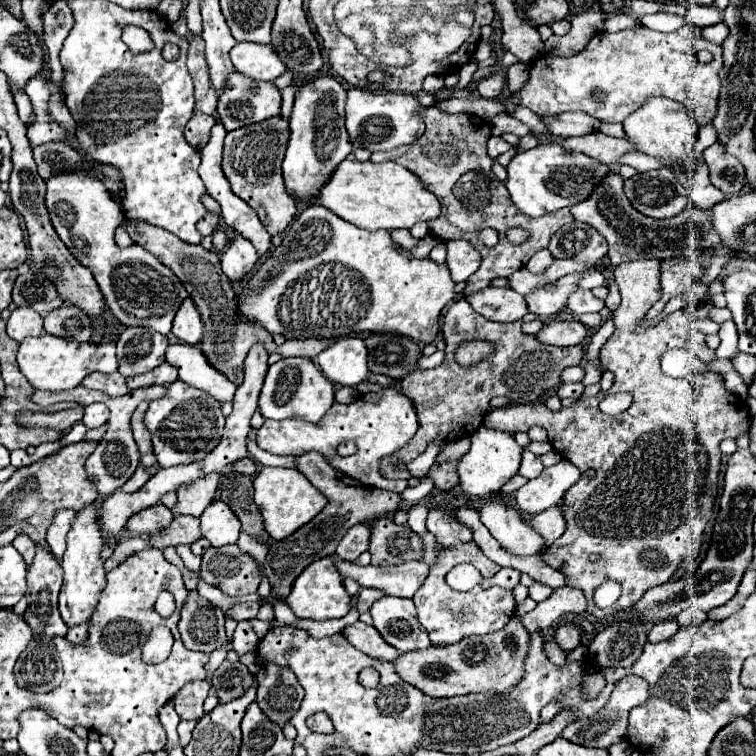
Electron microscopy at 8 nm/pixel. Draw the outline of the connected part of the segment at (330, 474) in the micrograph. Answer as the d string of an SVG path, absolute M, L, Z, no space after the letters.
M308 451L308 453L300 455L300 457L296 457L296 469L308 477L308 481L328 499L328 503L310 523L306 523L304 527L294 531L284 541L278 541L278 543L274 543L270 547L268 569L264 569L264 575L270 579L272 593L278 595L278 597L286 597L290 593L292 581L302 573L304 567L308 567L316 559L334 555L340 537L344 537L344 533L352 525L376 521L378 517L386 517L386 515L396 513L400 509L400 505L404 507L400 493L358 485L356 479L336 471L322 453Z

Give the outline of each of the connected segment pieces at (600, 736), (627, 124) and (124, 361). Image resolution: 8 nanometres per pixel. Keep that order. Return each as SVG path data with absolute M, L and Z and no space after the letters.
M626 675L624 679L618 681L618 689L612 693L610 701L606 707L602 707L594 717L586 717L586 719L578 719L574 723L570 723L564 731L562 731L562 737L572 741L572 743L578 743L582 747L604 747L608 749L610 745L622 741L626 737L626 727L628 727L628 711L632 707L638 707L638 705L644 705L644 701L648 701L650 697L650 691L648 691L648 683L642 679L642 677L636 677L636 675Z
M650 97L640 109L624 119L624 133L632 143L636 143L636 149L646 155L662 157L666 163L684 161L690 169L696 165L692 147L698 139L698 127L692 121L692 113L688 113L678 101L672 101L668 97Z
M126 327L116 341L116 357L120 363L118 373L124 377L148 373L148 371L152 371L164 363L166 349L168 349L168 339L164 335L154 333L152 329L144 329L144 327Z

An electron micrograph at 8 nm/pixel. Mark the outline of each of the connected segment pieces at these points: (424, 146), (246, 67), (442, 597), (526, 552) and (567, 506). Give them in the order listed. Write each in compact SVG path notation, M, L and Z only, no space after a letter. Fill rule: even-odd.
M434 105L424 107L422 113L424 113L424 123L426 123L426 133L418 141L406 145L406 149L372 153L370 161L372 163L384 163L384 161L400 163L402 167L412 171L416 177L420 177L422 185L430 193L436 195L436 199L442 203L442 215L440 215L440 218L427 222L430 233L436 239L440 239L440 241L464 239L464 241L480 247L478 231L484 229L484 227L466 227L468 225L466 219L472 217L472 213L462 211L460 201L452 193L452 187L468 171L476 171L476 173L482 173L486 177L492 177L490 167L492 167L494 161L486 153L486 141L490 137L490 125L488 125L488 121L484 121L480 117L474 117L474 115L466 115L466 113L458 113L458 115L440 113Z
M236 43L230 51L230 59L238 73L256 81L274 81L286 71L284 63L276 57L272 45Z
M474 541L460 543L454 547L440 547L440 549L442 549L442 553L440 553L438 563L430 567L430 573L428 573L424 585L414 595L418 619L420 619L422 627L428 631L432 645L434 647L452 645L452 643L458 643L460 639L470 637L470 635L486 635L486 633L500 631L512 619L514 607L516 607L510 589L502 589L502 587L488 587L486 589L482 585L476 585L470 591L460 593L460 591L450 589L444 581L446 573L458 563L474 565L480 571L482 579L494 577L494 573L500 569L500 565L490 561Z
M486 503L480 509L480 521L514 557L536 555L538 549L544 545L544 539L532 527L524 525L518 511L504 503Z
M658 259L626 261L624 265L618 265L614 269L614 281L620 289L622 301L612 315L616 331L602 347L600 363L614 373L614 385L608 393L628 391L634 397L632 405L624 413L616 417L604 415L598 409L598 403L608 393L598 393L594 397L580 399L572 407L564 407L560 413L548 411L543 403L528 403L498 407L484 417L484 427L500 429L510 435L528 432L534 425L544 427L548 431L552 447L582 471L584 477L564 495L562 509L566 531L546 551L546 563L552 569L562 571L568 577L570 587L578 587L584 591L588 613L596 619L604 619L616 611L630 607L650 587L666 583L676 571L678 563L694 557L700 551L702 533L712 515L714 499L718 495L718 473L722 459L718 445L722 439L738 439L750 429L750 413L746 401L742 401L734 393L728 393L722 377L708 369L709 363L716 358L715 351L706 345L706 335L702 331L694 331L694 321L686 311L674 311L666 315L662 323L658 323L658 327L654 329L638 327L642 313L646 313L648 309L646 283L650 285L648 279L656 279L656 269L660 269ZM592 553L600 555L598 563L588 561L588 555ZM606 579L618 581L622 585L622 595L612 607L600 609L594 603L592 595L594 589Z

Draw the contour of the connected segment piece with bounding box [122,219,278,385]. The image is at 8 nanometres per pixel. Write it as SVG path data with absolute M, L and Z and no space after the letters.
M122 219L122 227L128 231L134 243L142 245L148 249L154 257L158 257L166 267L174 271L174 275L186 285L186 291L190 293L192 301L198 305L204 321L204 337L202 337L202 351L208 357L208 361L222 371L228 379L232 379L236 385L242 381L242 365L246 359L246 353L250 351L252 345L264 345L268 353L276 353L278 345L274 343L272 335L264 331L262 327L242 321L238 307L236 307L236 293L224 277L220 269L218 255L214 251L206 251L200 245L188 245L186 241L180 241L176 235L156 229L154 225L148 225L146 221L132 221L132 219Z

